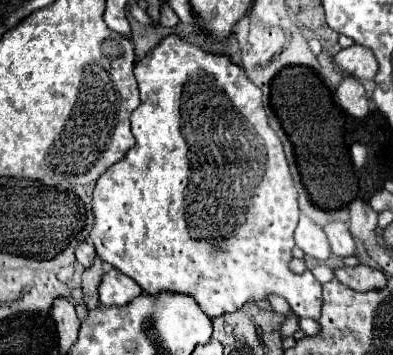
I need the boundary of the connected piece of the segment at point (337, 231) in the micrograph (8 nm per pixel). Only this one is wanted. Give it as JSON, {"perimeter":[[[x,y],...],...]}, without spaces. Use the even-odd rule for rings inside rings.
{"perimeter":[[[331,222],[325,226],[325,234],[331,244],[331,252],[335,256],[355,256],[355,242],[349,234],[347,224],[343,222]]]}

